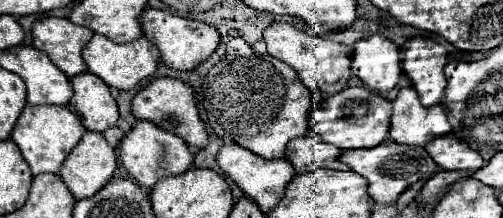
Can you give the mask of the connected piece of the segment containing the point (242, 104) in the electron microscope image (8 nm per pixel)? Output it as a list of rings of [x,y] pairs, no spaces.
[[[234,37],[226,43],[222,59],[204,77],[202,107],[218,137],[230,139],[264,159],[280,159],[288,141],[308,133],[310,91],[290,65],[278,63],[270,55],[258,55],[246,41]]]

